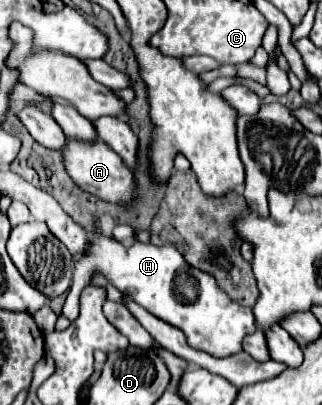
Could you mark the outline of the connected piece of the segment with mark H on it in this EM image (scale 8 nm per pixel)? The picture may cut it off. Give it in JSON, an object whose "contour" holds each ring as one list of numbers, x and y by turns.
{"contour":[[95,234,89,246,89,254,75,262,73,284,63,306,65,318,77,320,79,294,95,272,103,272,111,284,141,304,147,312,179,328,191,348,209,352,211,356,233,356,241,352,241,340,257,330,251,308,245,308,225,296,213,276,189,266,173,246,135,242,131,248,125,248,117,240,103,234]]}

